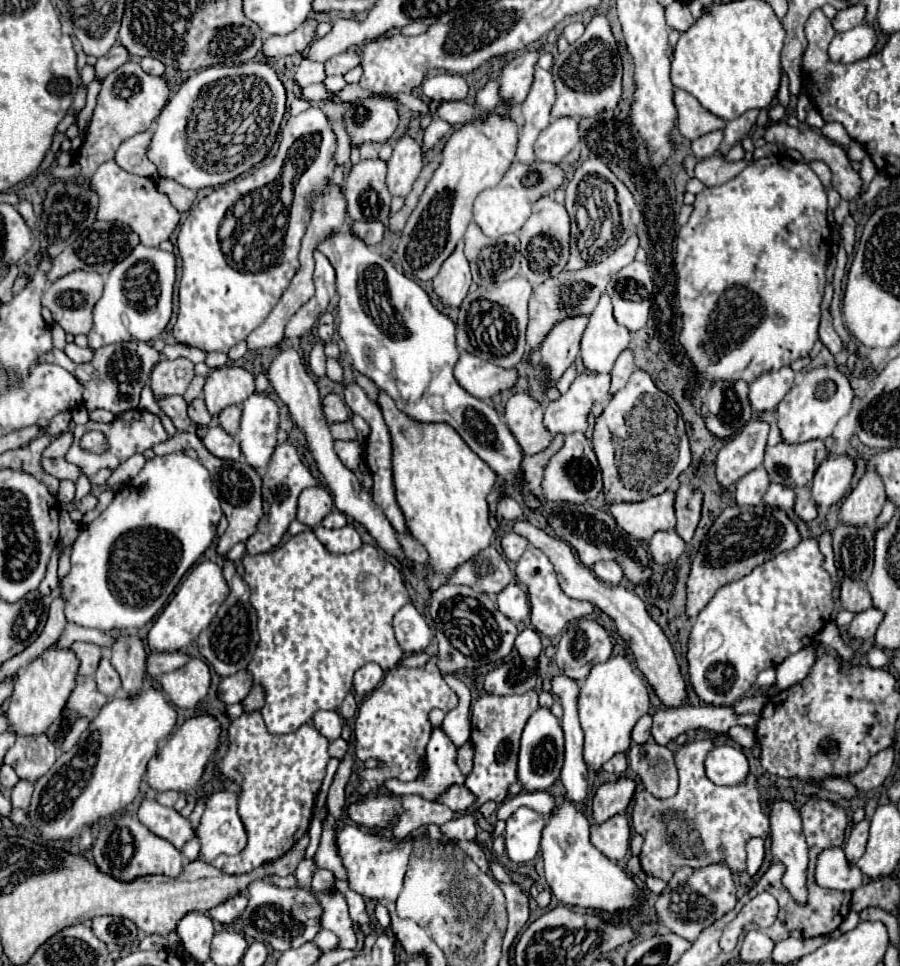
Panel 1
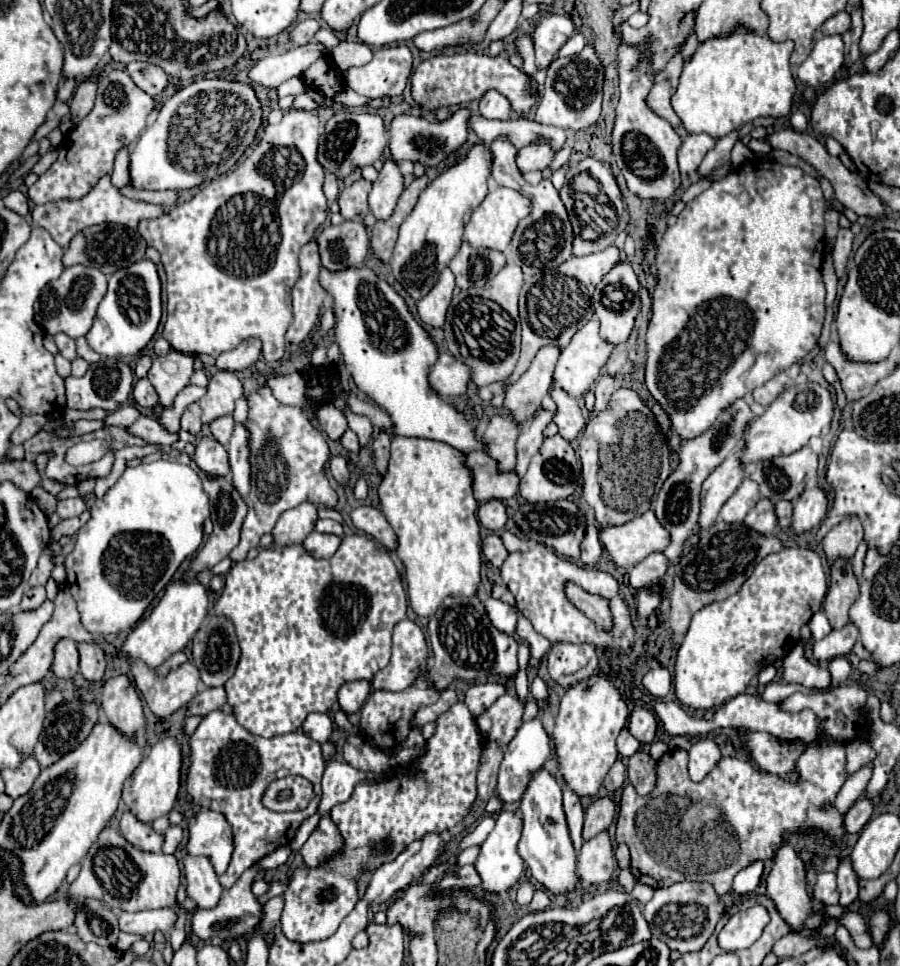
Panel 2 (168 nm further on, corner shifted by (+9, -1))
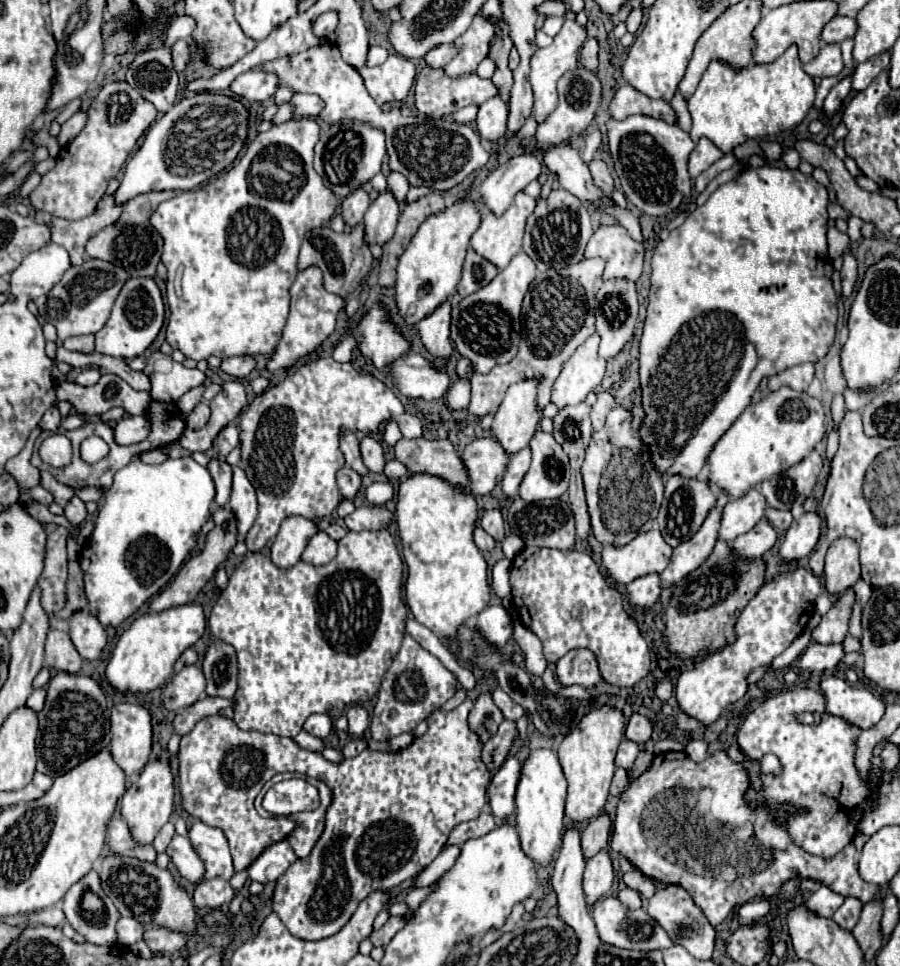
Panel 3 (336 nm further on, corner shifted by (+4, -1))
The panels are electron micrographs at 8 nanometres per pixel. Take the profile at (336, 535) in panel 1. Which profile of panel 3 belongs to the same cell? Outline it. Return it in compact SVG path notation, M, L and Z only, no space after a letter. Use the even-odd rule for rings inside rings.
M317 532L309 540L301 560L315 564L315 566L323 566L323 564L331 562L335 556L337 556L337 542L333 538L329 538L325 532Z

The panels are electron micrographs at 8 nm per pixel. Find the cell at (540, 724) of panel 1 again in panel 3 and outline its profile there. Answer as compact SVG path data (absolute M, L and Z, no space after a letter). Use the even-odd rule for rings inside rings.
M513 752L499 768L499 772L493 776L487 790L493 816L507 818L515 810L515 792L521 776L521 766L523 762L517 758L517 752Z

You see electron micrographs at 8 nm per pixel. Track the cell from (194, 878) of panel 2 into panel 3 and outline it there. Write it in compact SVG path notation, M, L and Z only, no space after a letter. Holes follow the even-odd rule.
M173 836L171 844L167 846L167 854L177 866L179 874L189 880L191 884L199 884L205 876L205 862L199 858L199 854L193 850L187 836Z

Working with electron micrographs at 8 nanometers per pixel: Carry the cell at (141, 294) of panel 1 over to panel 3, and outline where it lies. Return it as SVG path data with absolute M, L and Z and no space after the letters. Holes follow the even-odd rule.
M143 276L129 278L123 284L113 304L107 324L95 334L95 352L105 356L115 356L115 358L125 358L125 360L133 360L135 356L141 356L159 334L163 326L163 316L165 316L163 298L155 280Z

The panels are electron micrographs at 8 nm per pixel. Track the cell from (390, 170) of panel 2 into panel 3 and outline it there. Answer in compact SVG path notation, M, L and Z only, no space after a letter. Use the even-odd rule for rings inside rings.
M391 190L381 192L369 206L365 214L365 240L367 244L385 244L393 238L395 224L399 218L399 202Z

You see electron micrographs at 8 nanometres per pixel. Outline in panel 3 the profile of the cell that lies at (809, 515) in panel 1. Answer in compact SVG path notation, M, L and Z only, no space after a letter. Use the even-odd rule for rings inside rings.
M767 508L767 510L765 510L765 516L767 516L767 520L769 520L779 532L785 532L785 530L791 526L791 522L793 522L793 516L791 516L789 510Z

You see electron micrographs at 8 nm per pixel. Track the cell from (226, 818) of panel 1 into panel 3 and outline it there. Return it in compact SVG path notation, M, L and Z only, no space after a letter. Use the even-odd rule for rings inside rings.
M195 820L189 830L189 840L195 852L205 862L205 868L207 868L205 880L217 878L217 876L223 880L231 880L235 870L233 870L225 832L221 828L213 828L201 820Z

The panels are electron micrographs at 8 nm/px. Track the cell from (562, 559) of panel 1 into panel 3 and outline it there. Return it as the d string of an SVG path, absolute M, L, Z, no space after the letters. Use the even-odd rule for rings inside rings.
M511 534L511 536L507 536L505 540L503 540L503 554L509 558L509 560L513 560L521 550L523 550L523 540L519 538L519 536L515 536L515 534Z

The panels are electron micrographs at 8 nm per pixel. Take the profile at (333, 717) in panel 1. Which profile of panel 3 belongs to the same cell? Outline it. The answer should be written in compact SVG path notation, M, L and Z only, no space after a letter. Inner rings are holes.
M311 714L303 726L305 732L317 736L317 738L325 738L333 728L333 722L329 718L329 714Z

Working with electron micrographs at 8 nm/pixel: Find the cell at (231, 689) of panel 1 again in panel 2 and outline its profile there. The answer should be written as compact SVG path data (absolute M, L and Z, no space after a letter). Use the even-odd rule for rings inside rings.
M206 688L204 692L198 692L192 698L192 702L186 710L186 716L206 716L208 712L222 708L224 702L226 702L224 688Z

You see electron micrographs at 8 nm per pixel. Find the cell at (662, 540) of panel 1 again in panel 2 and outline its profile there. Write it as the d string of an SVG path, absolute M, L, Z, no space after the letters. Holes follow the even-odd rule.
M650 554L648 558L644 558L640 564L636 564L630 570L630 586L636 590L648 588L648 586L660 582L666 568L668 568L668 562L666 562L664 554Z

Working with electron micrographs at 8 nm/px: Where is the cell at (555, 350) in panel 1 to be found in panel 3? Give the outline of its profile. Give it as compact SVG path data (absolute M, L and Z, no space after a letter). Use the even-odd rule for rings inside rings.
M541 378L513 384L495 414L491 430L509 454L525 448L535 434L541 416L537 406L539 384Z

